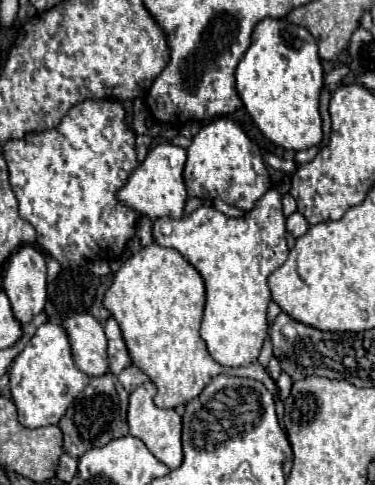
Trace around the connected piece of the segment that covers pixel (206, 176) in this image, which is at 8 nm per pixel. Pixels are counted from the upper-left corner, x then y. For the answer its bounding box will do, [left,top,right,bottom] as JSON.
[184,116,272,212]

